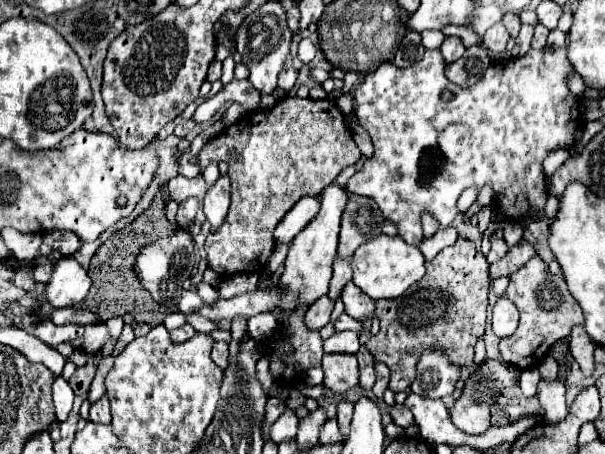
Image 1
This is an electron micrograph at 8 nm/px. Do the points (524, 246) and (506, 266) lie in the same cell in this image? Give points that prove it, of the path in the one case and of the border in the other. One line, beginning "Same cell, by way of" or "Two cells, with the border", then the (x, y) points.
Same cell, by way of (520, 259)

